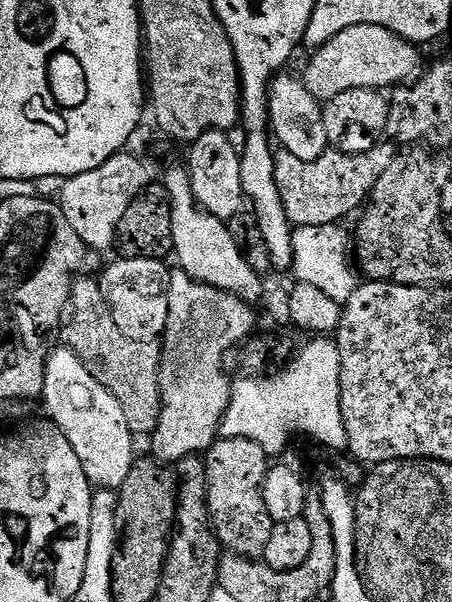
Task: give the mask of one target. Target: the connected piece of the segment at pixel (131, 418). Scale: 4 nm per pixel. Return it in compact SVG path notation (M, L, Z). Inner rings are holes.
M95 277L76 278L71 286L69 322L66 327L66 342L76 357L87 366L89 373L93 373L93 377L97 377L97 381L101 381L101 385L105 385L105 389L117 397L132 436L150 436L157 429L163 408L159 388L162 346L150 339L133 341L133 337L125 337L125 333L117 329L117 321L113 321L113 313L105 301L100 280Z

